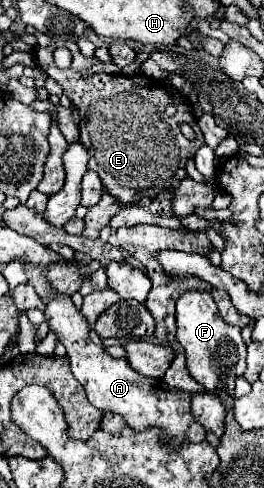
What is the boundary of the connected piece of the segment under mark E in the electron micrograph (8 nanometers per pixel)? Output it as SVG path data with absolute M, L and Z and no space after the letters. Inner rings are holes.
M65 41L61 43L51 43L49 47L37 47L34 51L35 61L49 77L53 77L61 89L65 91L65 95L71 99L71 103L79 109L81 115L81 141L83 145L87 145L89 149L89 169L93 169L101 181L103 187L115 195L123 205L131 205L133 201L141 199L141 197L155 197L159 193L165 193L169 187L175 187L183 177L187 177L185 173L185 161L189 157L193 157L193 153L203 145L203 135L201 129L197 125L197 119L191 115L189 105L185 103L183 107L183 97L177 95L173 89L161 87L155 79L149 79L145 75L135 75L135 77L125 77L125 75L105 75L105 73L97 73L97 75L79 75L73 73L73 69L67 71L59 71L51 61L53 61L53 51L65 45ZM167 105L177 105L177 115L169 117L165 113ZM187 121L193 129L195 129L195 139L189 141L183 137L183 133L179 131L179 123Z

